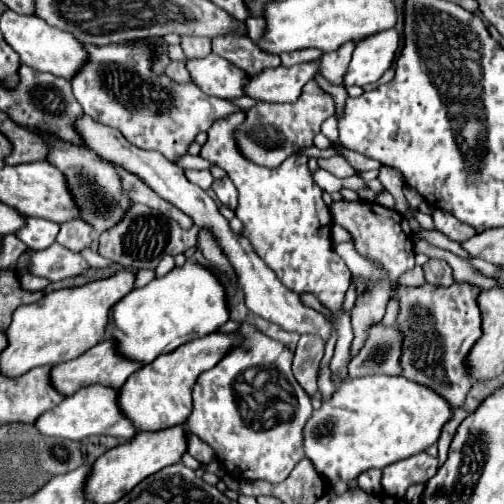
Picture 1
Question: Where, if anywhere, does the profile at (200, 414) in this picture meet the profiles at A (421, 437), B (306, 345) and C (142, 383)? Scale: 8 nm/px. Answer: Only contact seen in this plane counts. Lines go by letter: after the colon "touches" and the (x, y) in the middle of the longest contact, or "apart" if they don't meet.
A: touches (303, 434)
B: touches (296, 378)
C: touches (209, 369)

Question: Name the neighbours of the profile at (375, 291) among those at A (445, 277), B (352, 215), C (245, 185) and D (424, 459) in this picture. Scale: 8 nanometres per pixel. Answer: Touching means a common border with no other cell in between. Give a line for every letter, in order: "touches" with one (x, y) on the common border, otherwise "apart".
A: apart
B: touches (376, 262)
C: touches (343, 260)
D: apart

